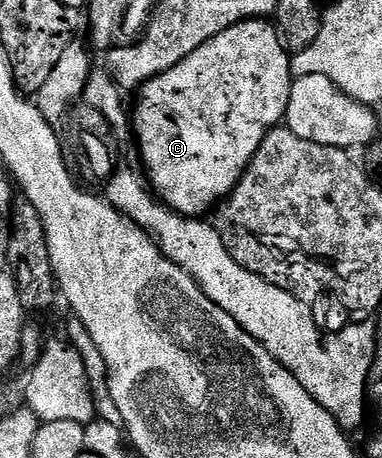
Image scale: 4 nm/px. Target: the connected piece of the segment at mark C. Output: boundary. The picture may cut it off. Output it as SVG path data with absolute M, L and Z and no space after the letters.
M249 19L224 29L224 33L220 33L216 37L212 37L212 41L200 45L200 49L196 49L196 53L184 57L184 61L180 61L175 67L160 73L154 79L149 79L140 88L140 94L137 96L137 98L139 97L138 108L132 111L132 134L137 140L138 154L144 168L144 174L155 196L161 202L181 215L187 217L206 217L233 193L240 181L240 177L248 169L256 149L260 149L266 134L269 131L273 131L275 127L285 120L286 110L288 109L288 97L290 96L290 84L292 82L290 61L291 56L288 54L286 46L282 43L282 38L278 36L277 26L265 19Z

